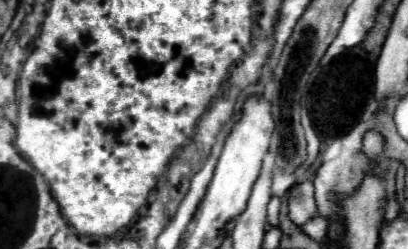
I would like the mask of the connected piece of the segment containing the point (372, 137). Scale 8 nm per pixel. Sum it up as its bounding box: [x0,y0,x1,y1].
[364,131,384,157]

